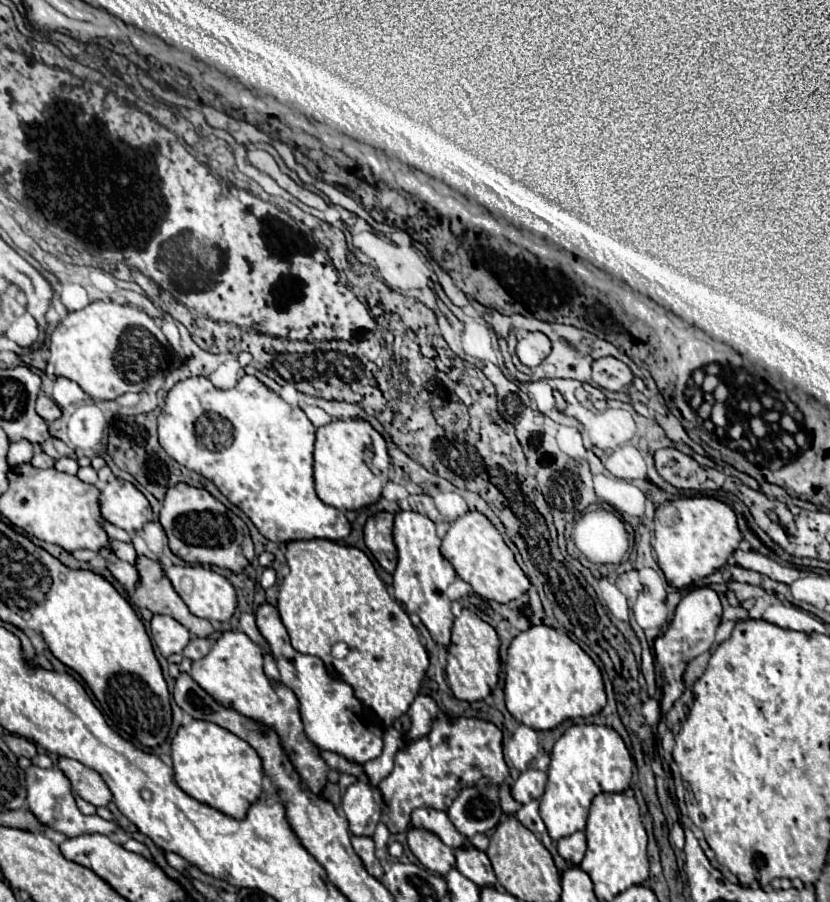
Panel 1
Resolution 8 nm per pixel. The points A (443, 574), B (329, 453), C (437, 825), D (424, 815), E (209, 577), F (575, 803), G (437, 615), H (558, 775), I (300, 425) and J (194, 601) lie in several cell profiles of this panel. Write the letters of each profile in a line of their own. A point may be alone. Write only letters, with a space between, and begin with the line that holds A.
A G
B
C D
E J
F H
I

